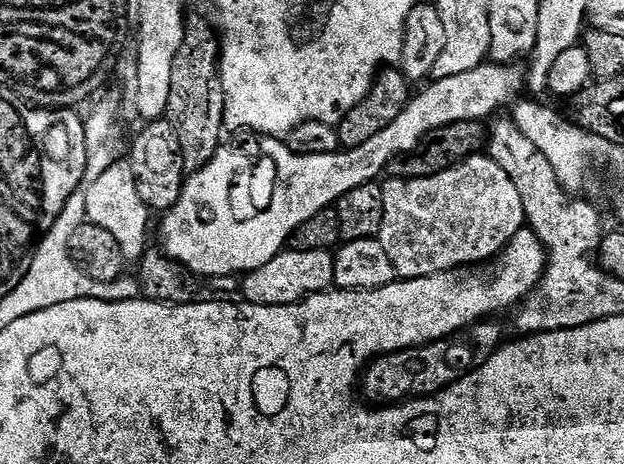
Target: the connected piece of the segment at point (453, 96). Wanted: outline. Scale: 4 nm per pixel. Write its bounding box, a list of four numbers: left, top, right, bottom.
[159,61,525,277]

